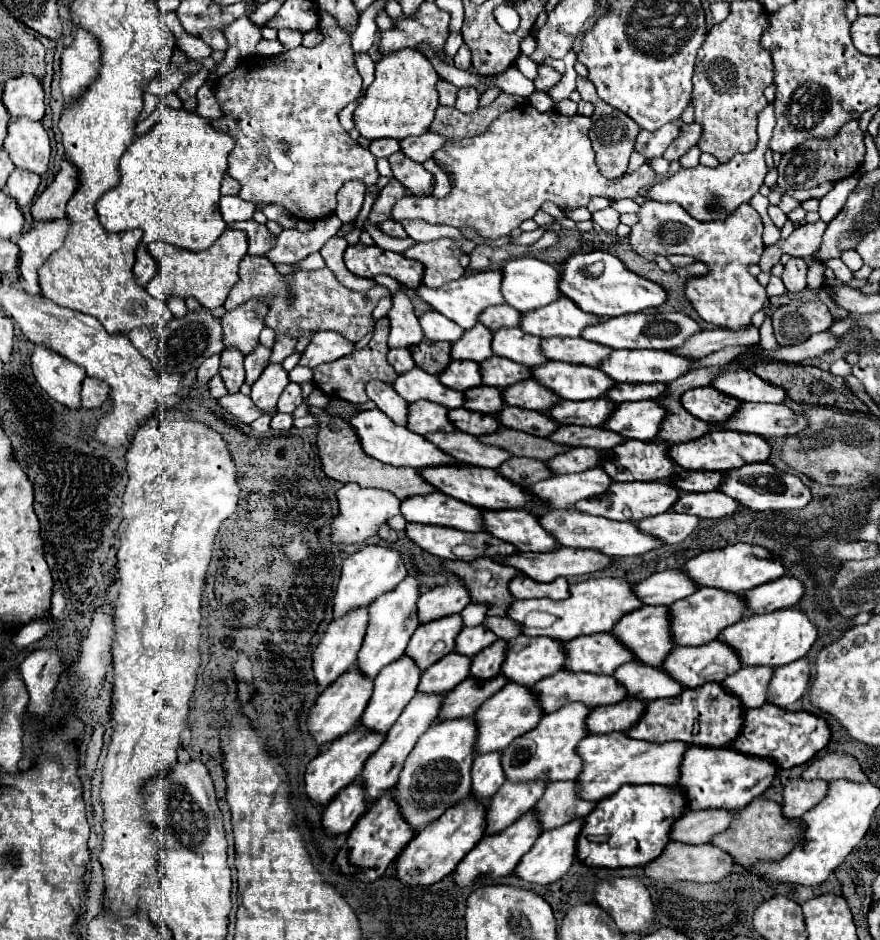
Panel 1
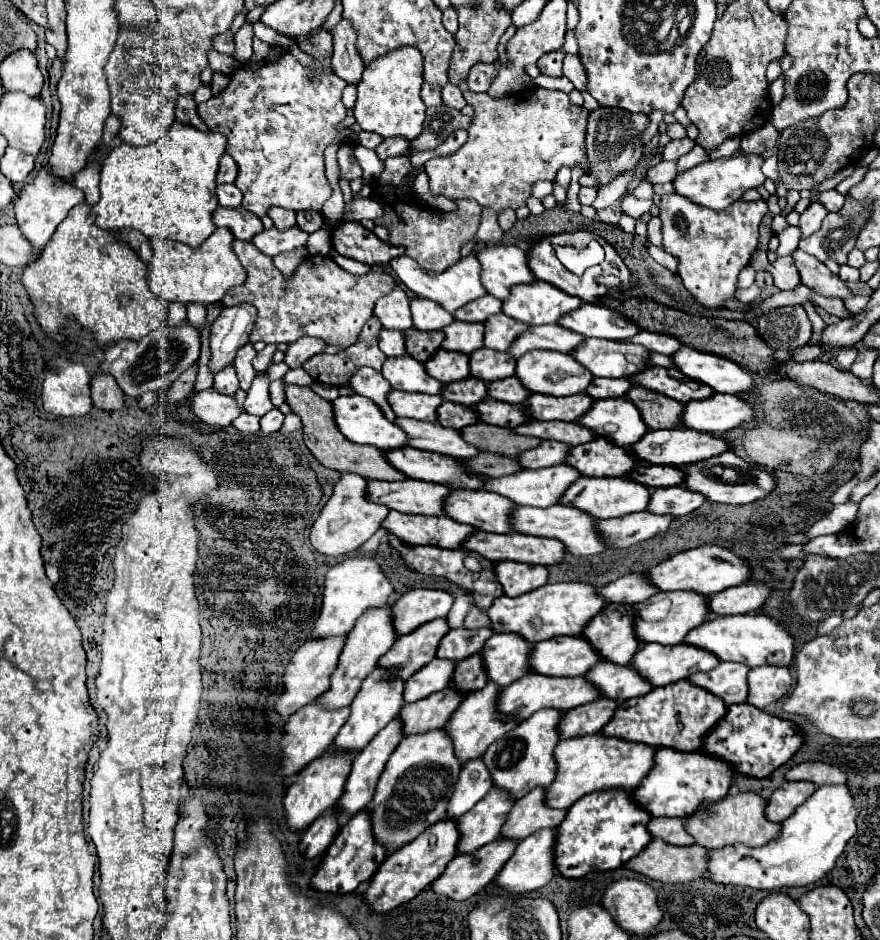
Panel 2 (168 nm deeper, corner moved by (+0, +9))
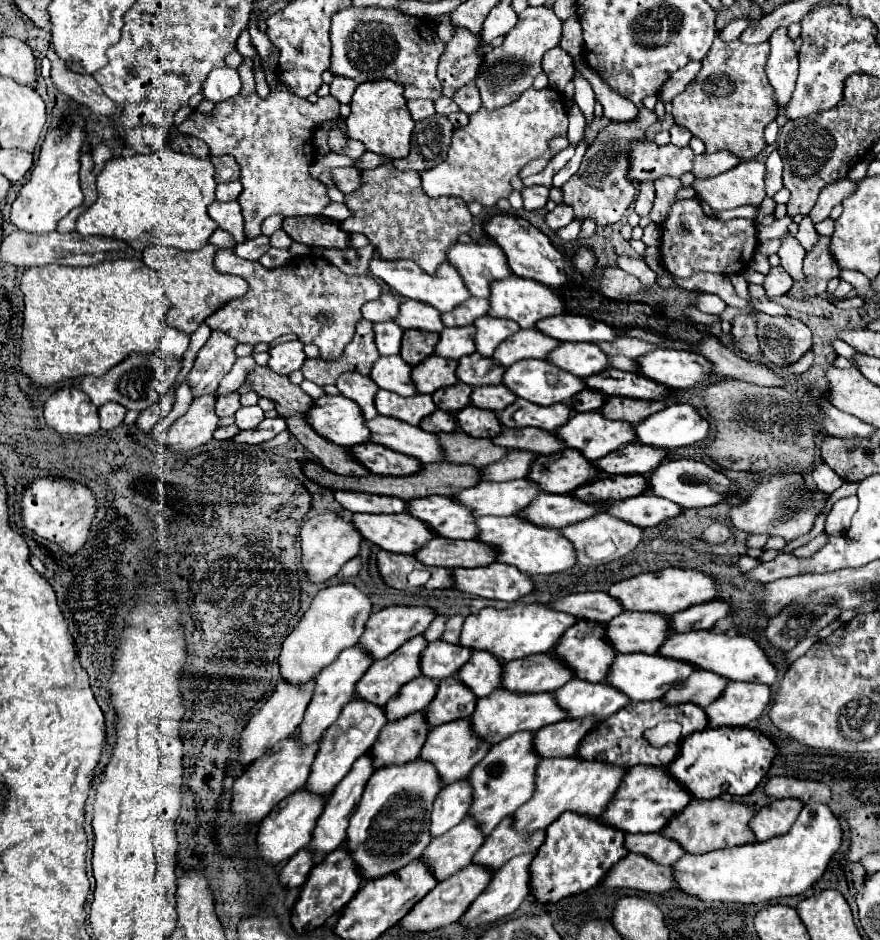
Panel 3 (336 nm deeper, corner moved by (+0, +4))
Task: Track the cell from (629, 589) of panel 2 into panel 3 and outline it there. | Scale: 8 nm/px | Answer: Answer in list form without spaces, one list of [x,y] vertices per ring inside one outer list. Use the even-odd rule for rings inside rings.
[[[586,591],[568,595],[566,599],[554,601],[552,607],[556,611],[566,611],[578,619],[590,619],[590,621],[610,621],[624,611],[622,603],[618,603],[618,599],[614,599],[604,591]]]

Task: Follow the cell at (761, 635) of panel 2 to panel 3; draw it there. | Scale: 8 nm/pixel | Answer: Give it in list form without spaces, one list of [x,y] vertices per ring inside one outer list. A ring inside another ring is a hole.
[[[686,631],[686,633],[674,633],[670,639],[666,639],[666,647],[662,647],[660,655],[690,661],[700,669],[714,671],[730,681],[756,681],[772,685],[778,677],[778,671],[770,659],[770,655],[758,645],[756,639],[748,635],[726,635],[716,631]]]

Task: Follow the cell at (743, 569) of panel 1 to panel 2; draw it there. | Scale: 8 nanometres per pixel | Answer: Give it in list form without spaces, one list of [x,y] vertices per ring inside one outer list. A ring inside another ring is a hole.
[[[700,546],[694,550],[686,550],[680,552],[664,562],[660,562],[658,566],[654,566],[652,570],[644,572],[646,578],[660,590],[660,592],[672,592],[672,590],[694,590],[702,596],[712,596],[716,592],[722,592],[730,586],[738,586],[742,582],[748,580],[750,568],[748,564],[734,556],[734,552],[720,548],[720,546]]]

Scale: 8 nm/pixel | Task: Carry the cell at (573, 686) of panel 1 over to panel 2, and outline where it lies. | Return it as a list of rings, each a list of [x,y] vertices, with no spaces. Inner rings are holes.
[[[528,672],[520,680],[502,688],[502,694],[498,696],[498,710],[502,710],[502,714],[514,714],[518,722],[524,722],[526,718],[530,718],[534,712],[542,708],[556,708],[566,712],[576,706],[588,704],[592,698],[598,698],[598,692],[584,678],[550,678],[550,676]]]

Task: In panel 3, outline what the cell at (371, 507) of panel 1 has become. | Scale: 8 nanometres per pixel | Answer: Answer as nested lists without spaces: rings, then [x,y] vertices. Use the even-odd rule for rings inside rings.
[[[326,511],[322,515],[308,519],[302,525],[300,539],[302,539],[304,571],[308,573],[308,579],[312,583],[322,583],[322,581],[328,581],[332,575],[336,575],[346,561],[358,555],[360,543],[364,541],[362,533],[358,533],[354,523],[346,521],[338,511]]]

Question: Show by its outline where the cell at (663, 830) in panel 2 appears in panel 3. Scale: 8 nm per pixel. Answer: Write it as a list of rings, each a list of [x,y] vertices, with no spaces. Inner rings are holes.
[[[662,833],[626,835],[626,849],[632,853],[642,853],[664,865],[674,865],[682,855],[686,855],[686,849],[682,849],[678,841],[668,839]]]

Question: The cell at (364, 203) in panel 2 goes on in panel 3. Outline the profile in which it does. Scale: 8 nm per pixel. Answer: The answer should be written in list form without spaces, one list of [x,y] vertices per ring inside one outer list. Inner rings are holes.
[[[330,203],[330,207],[326,207],[326,211],[322,211],[322,215],[328,217],[328,219],[334,219],[334,221],[344,221],[352,213],[344,203]]]

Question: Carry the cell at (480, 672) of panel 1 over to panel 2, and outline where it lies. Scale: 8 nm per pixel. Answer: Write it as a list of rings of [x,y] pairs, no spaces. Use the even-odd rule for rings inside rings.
[[[474,654],[462,662],[456,662],[456,670],[454,670],[454,678],[452,678],[450,686],[452,684],[456,690],[462,690],[462,694],[482,690],[488,684],[488,678],[486,678],[486,672],[482,668],[478,654]]]

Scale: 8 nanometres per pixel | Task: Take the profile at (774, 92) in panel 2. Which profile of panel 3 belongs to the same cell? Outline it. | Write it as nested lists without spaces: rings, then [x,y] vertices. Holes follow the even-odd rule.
[[[778,29],[770,37],[770,57],[766,65],[766,73],[770,79],[770,85],[774,87],[774,99],[780,107],[784,107],[792,93],[794,93],[794,83],[798,77],[798,57],[794,43],[788,37],[788,29]]]

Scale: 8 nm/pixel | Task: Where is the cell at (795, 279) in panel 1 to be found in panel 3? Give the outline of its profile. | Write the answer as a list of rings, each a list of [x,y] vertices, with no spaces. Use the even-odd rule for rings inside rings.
[[[772,267],[770,273],[766,275],[766,281],[764,281],[764,289],[766,289],[766,295],[772,299],[772,297],[778,297],[778,295],[786,295],[790,289],[792,289],[794,281],[792,277],[782,271],[782,267]]]

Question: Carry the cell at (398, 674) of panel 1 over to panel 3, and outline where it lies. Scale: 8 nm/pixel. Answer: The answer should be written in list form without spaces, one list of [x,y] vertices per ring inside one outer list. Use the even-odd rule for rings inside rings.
[[[354,697],[344,709],[342,715],[338,717],[338,721],[326,729],[326,733],[322,735],[322,743],[320,743],[320,751],[316,753],[310,777],[306,787],[314,793],[322,793],[322,795],[330,795],[336,787],[336,783],[340,783],[344,779],[344,775],[350,771],[352,763],[364,755],[378,739],[382,727],[388,723],[384,707],[374,705],[362,697]]]

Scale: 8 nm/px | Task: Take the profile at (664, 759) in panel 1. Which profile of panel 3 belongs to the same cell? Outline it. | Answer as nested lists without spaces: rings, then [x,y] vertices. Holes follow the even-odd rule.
[[[578,755],[542,759],[542,763],[538,765],[538,791],[534,791],[530,803],[524,803],[514,813],[514,827],[522,833],[546,829],[564,811],[600,817],[602,811],[606,811],[608,803],[612,801],[614,791],[618,791],[618,783],[622,783],[624,775],[626,769],[622,767],[616,767],[606,761],[586,761],[580,759]]]

